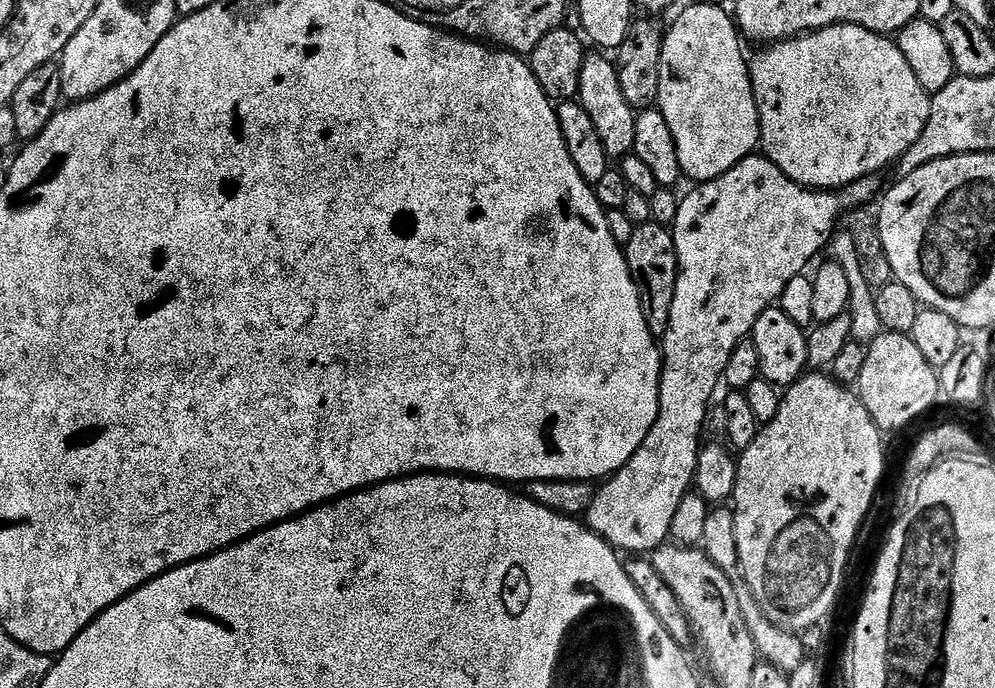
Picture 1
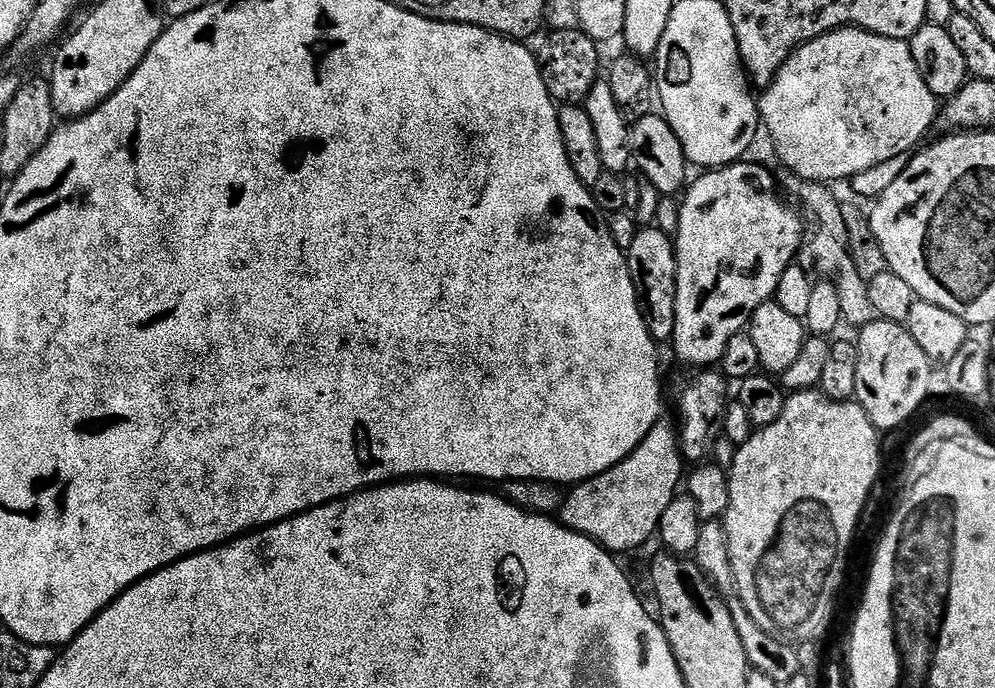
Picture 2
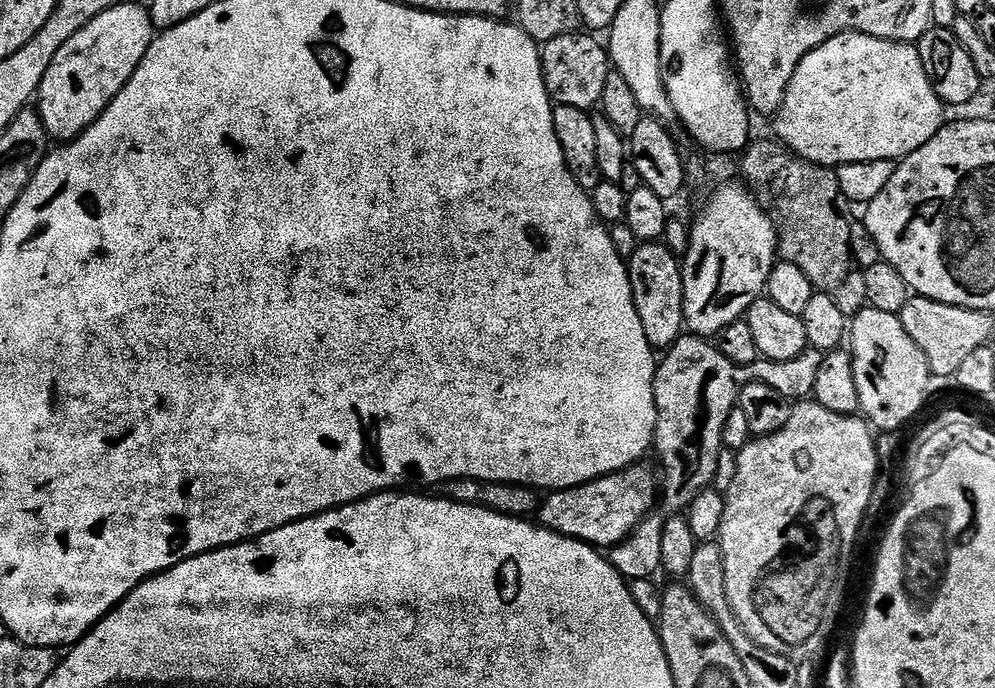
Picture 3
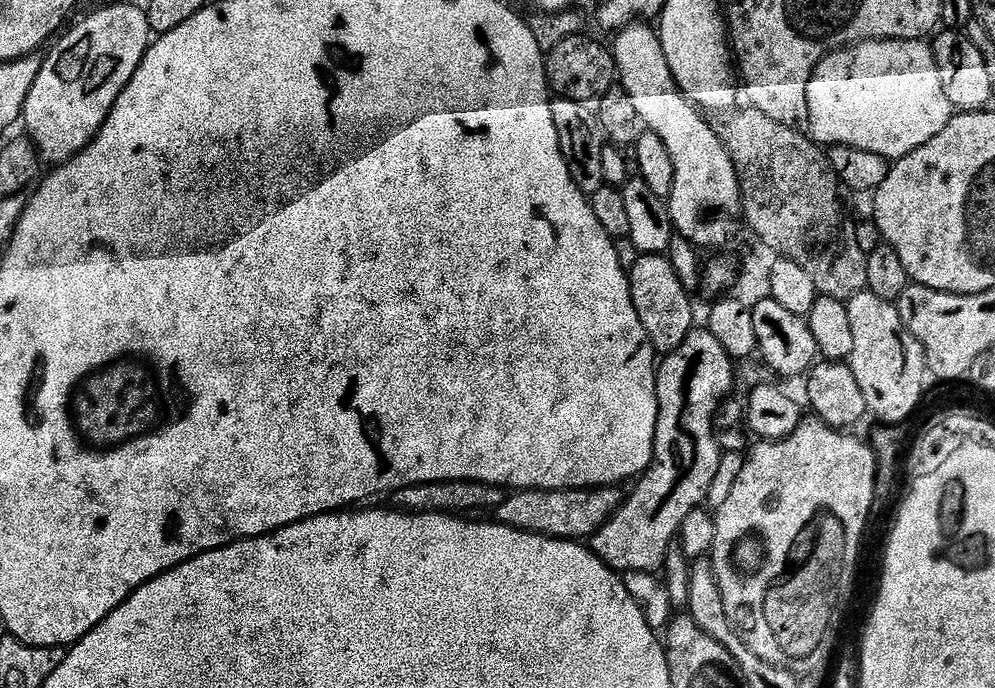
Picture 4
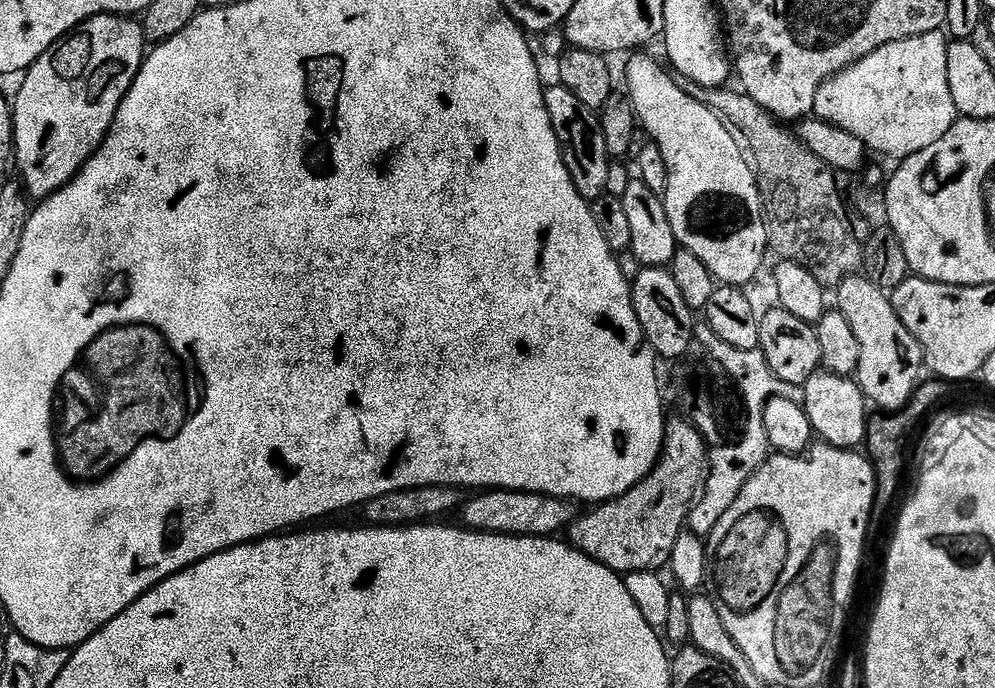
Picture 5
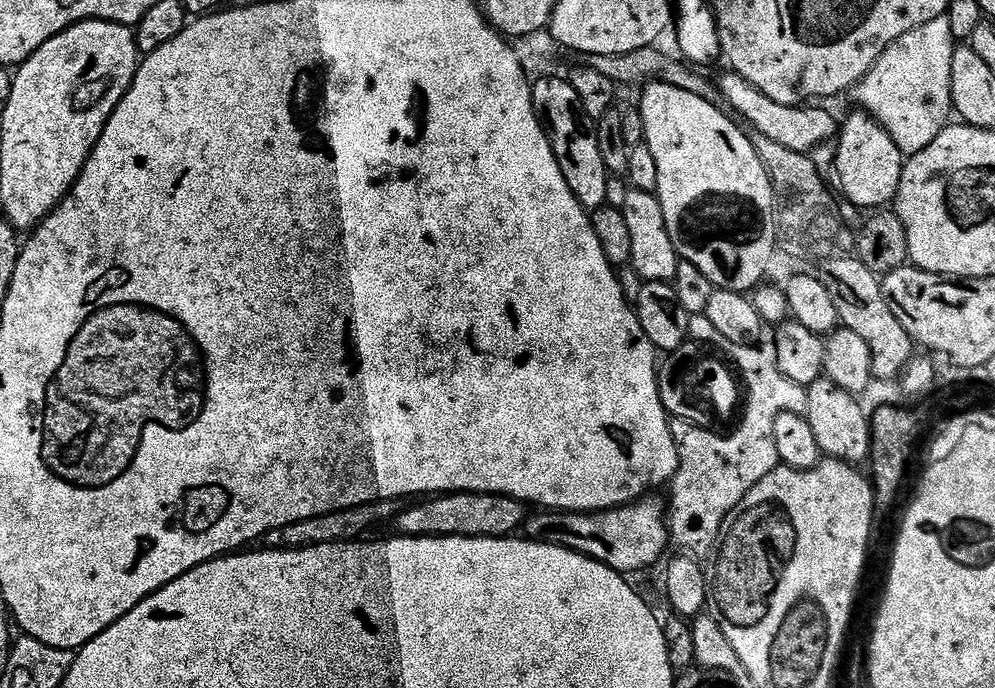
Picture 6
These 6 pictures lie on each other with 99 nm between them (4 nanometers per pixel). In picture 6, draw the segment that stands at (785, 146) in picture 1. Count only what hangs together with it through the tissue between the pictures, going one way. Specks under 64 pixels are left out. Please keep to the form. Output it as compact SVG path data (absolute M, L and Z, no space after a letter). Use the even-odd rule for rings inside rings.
M947 15L934 18L934 22L926 22L926 26L918 26L918 30L910 30L910 34L902 34L902 38L889 44L876 65L860 79L854 89L854 97L856 96L857 102L861 104L857 105L884 127L886 134L894 138L898 150L903 152L905 157L926 150L926 146L930 146L930 142L934 142L934 138L938 138L938 134L942 134L942 130L950 123L954 112L950 70L957 47L958 42L950 30Z

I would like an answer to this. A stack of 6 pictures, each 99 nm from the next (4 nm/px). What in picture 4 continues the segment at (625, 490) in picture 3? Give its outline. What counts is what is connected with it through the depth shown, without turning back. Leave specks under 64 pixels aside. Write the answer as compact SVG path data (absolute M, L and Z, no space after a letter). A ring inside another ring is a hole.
M616 486L567 488L561 492L539 492L536 488L516 490L505 495L502 506L495 509L494 516L499 523L519 532L533 532L535 536L580 542L591 538L619 510L622 503L620 491Z

